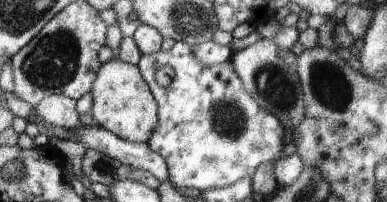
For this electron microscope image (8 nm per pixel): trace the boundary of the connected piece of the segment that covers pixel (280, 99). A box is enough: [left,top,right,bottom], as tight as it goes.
[230,38,306,132]

